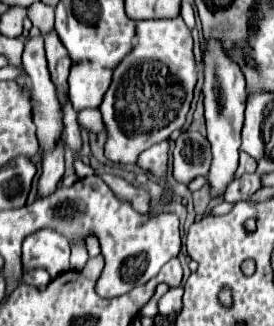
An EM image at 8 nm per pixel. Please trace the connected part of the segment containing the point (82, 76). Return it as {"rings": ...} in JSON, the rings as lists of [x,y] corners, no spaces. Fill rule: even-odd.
{"rings":[[[90,61],[74,63],[68,75],[70,101],[76,111],[84,107],[98,107],[102,103],[102,95],[110,85],[112,71],[106,67],[94,67]]]}

